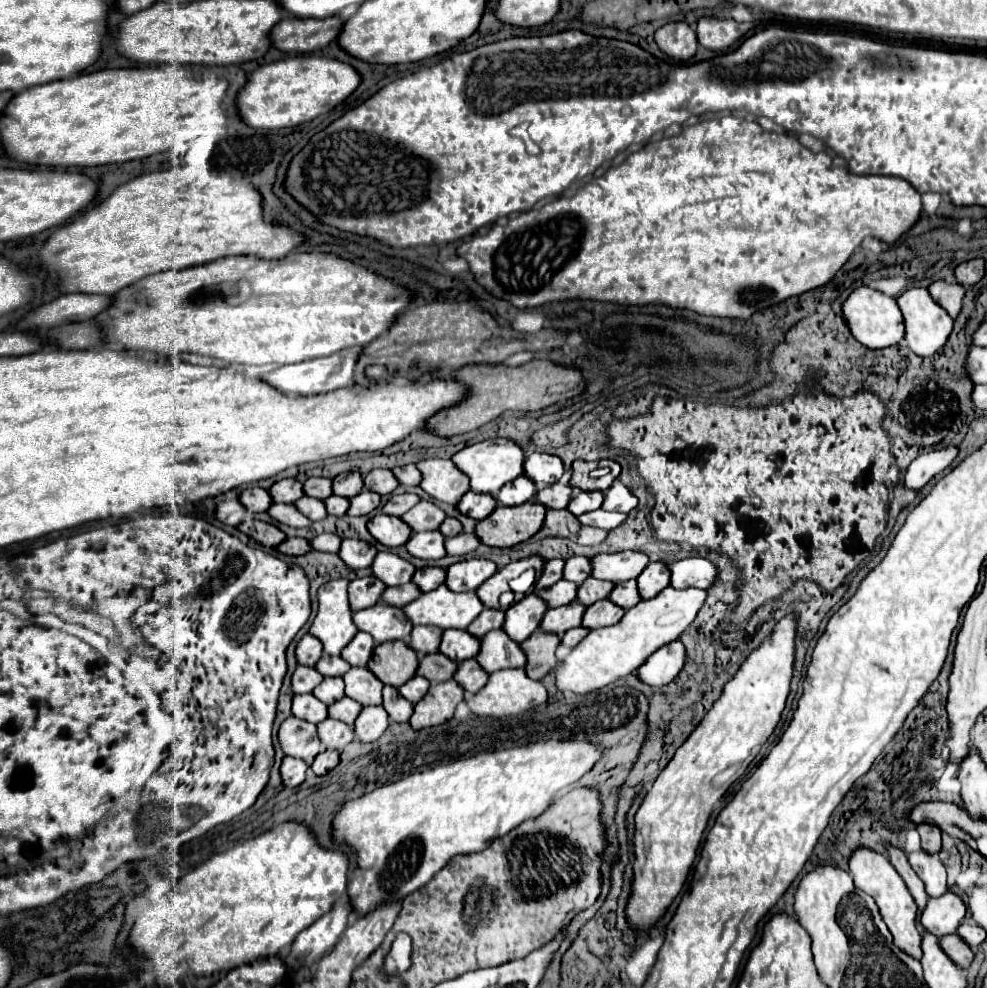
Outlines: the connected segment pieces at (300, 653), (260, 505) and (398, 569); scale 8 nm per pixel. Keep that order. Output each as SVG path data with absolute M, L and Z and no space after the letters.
M304 635L298 645L296 645L296 663L298 665L306 665L306 667L314 667L316 661L322 657L322 643L312 637L312 635Z
M258 485L254 487L248 487L244 491L240 491L238 495L238 501L248 509L248 511L254 511L254 513L260 513L260 511L266 511L272 503L270 499L270 493Z
M378 553L374 557L374 563L370 565L372 575L382 581L386 587L394 587L394 585L404 585L412 579L414 575L414 565L400 559L394 553Z

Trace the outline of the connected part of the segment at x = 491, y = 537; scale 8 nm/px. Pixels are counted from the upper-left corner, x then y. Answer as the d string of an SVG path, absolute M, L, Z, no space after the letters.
M538 503L516 507L498 505L486 519L476 523L476 537L488 547L514 547L530 539L544 521L546 509Z

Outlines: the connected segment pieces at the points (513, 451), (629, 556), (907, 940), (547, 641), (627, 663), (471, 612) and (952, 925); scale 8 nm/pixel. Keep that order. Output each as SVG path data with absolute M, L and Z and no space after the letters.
M488 439L488 441L474 443L470 447L464 447L458 453L454 453L450 459L470 479L470 489L472 491L476 491L476 493L488 493L492 497L496 497L496 493L500 491L500 487L504 483L514 481L524 471L522 469L524 453L522 453L522 449L514 441L508 441L508 439Z
M638 551L600 553L590 561L592 561L592 577L612 583L636 579L642 573L642 569L648 565L648 557Z
M860 845L860 847L856 847L856 851L850 857L850 873L854 877L854 885L858 889L862 889L864 893L874 897L874 901L880 907L880 913L884 917L884 923L888 925L890 933L894 935L894 945L900 951L908 953L910 957L920 959L922 957L922 949L920 949L922 935L920 935L920 931L916 927L918 905L914 905L914 897L908 893L908 887L904 885L902 877L896 873L896 869L888 861L888 857L878 853L878 851L872 851L872 849Z
M536 631L532 633L532 637L528 637L526 641L520 643L520 649L526 655L526 673L532 679L542 679L546 677L554 665L556 665L556 647L560 645L560 637L552 635L552 633L544 633L544 631Z
M666 587L654 599L640 601L628 609L620 623L590 631L556 669L556 687L562 693L584 695L602 689L630 673L634 673L656 649L678 639L678 635L694 621L704 605L706 591L700 589L672 589Z
M446 585L420 595L404 607L412 625L434 625L440 629L466 629L484 609L476 593L454 593Z
M948 891L942 897L928 899L920 915L920 923L928 933L934 933L936 937L944 937L956 933L964 915L966 915L966 905L958 895Z

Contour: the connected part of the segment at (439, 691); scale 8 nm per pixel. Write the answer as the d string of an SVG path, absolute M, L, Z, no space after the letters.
M452 679L430 685L428 693L414 705L414 715L410 717L412 729L420 731L450 721L462 697L464 697L464 689Z

